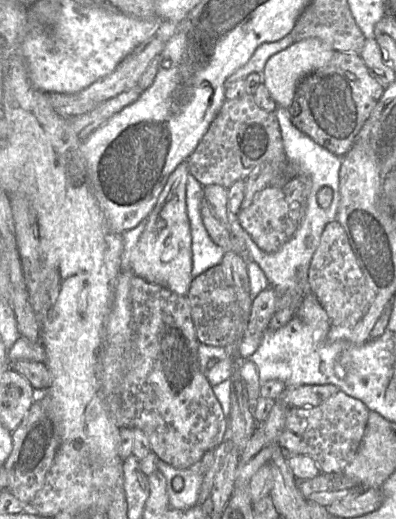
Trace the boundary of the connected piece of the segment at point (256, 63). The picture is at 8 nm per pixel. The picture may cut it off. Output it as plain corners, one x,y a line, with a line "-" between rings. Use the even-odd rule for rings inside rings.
291,35
269,43
261,44
253,53
248,62
227,77
224,82
225,89
239,79
245,79
251,73
262,73
267,60
274,54
288,48
294,43

